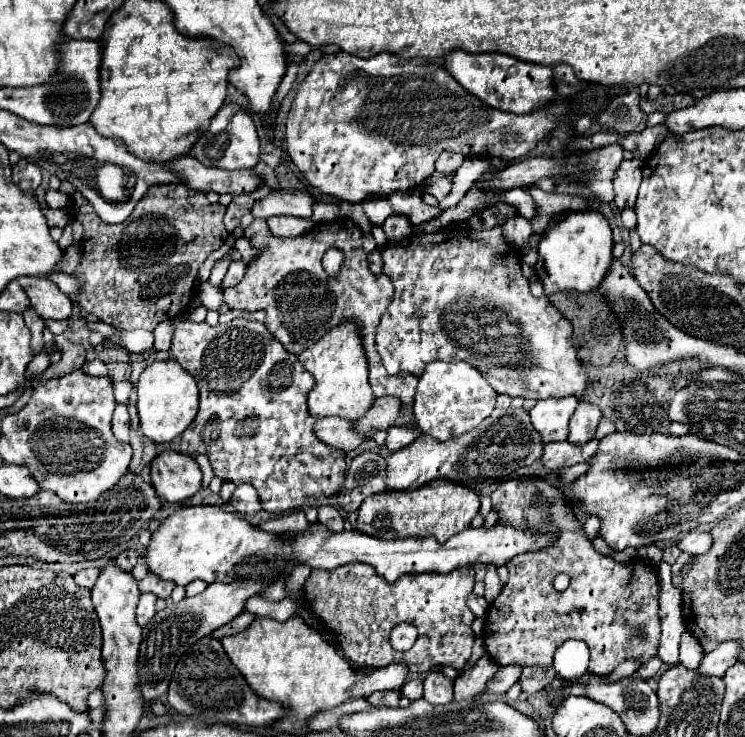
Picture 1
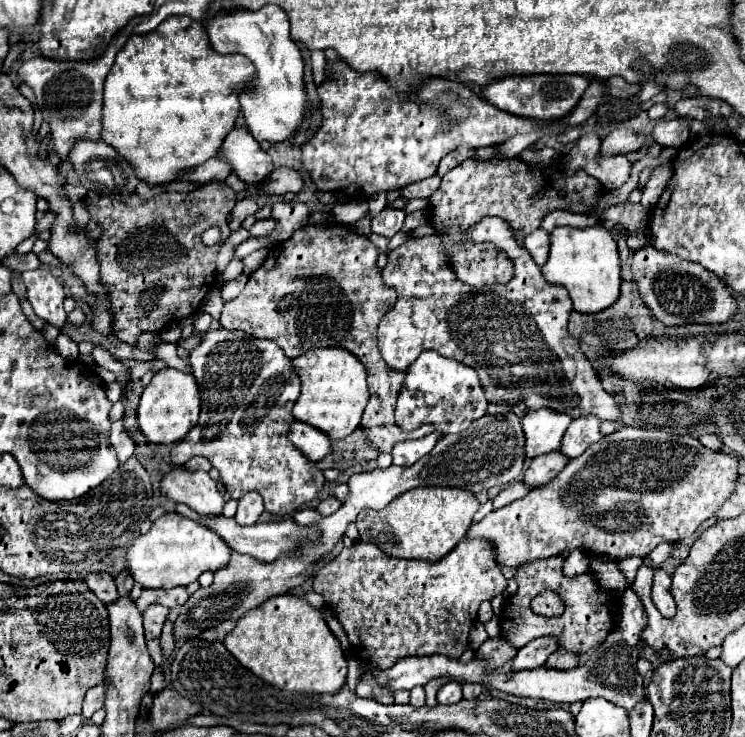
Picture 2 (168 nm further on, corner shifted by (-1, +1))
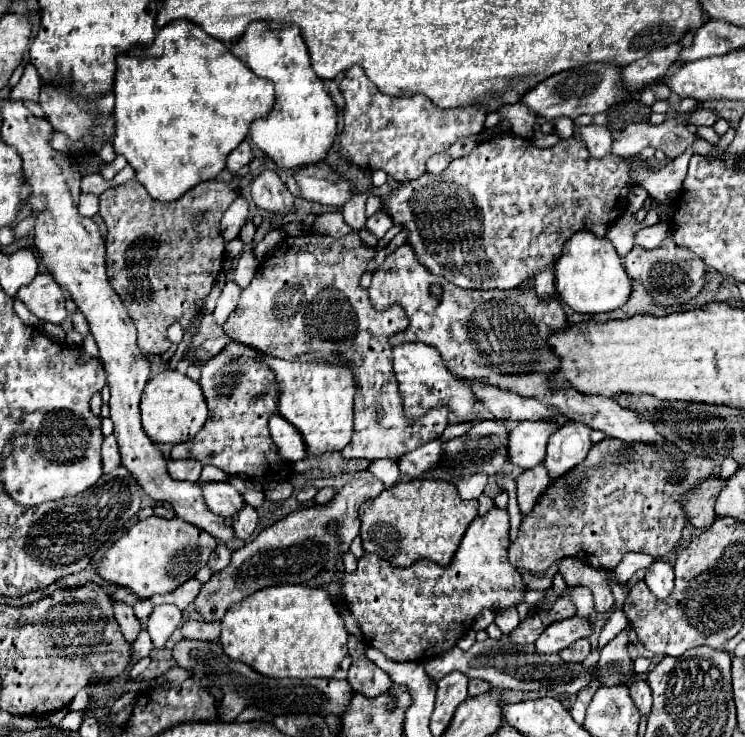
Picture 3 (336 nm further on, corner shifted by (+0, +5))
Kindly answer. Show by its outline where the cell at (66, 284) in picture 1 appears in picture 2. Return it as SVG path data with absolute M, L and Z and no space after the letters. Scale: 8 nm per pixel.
M30 252L27 255L13 254L8 256L3 265L17 272L24 272L27 270L35 270L39 268L39 259L34 252Z

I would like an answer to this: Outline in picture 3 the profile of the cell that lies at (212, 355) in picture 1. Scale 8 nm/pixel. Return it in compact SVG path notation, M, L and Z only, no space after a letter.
M229 344L221 354L209 358L201 368L201 388L209 406L205 428L189 442L175 444L173 460L199 460L221 468L229 476L247 476L259 486L273 486L289 476L289 464L277 462L277 448L269 436L269 416L277 412L277 380L273 370L263 362L263 352L243 344Z

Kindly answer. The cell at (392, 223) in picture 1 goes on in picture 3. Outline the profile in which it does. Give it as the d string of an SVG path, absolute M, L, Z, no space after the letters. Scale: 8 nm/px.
M375 212L371 218L367 218L367 224L365 224L365 228L367 228L377 240L381 240L391 226L393 226L393 220L389 220L389 216L385 216L385 212Z

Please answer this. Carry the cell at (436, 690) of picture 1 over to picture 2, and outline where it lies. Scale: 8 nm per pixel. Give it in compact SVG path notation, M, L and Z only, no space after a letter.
M448 682L438 690L436 698L438 698L438 704L454 704L462 700L462 686L458 682Z

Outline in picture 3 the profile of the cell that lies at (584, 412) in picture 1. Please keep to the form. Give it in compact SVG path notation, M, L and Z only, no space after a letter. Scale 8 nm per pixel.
M569 422L557 428L557 432L549 438L543 464L553 482L585 460L591 448L589 434L591 428L587 428L583 422Z

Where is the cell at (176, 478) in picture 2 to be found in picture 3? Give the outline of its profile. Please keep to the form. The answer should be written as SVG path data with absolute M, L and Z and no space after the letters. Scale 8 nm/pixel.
M229 482L205 484L205 486L201 486L201 490L203 490L203 496L205 496L209 508L223 518L235 516L245 506L243 496Z

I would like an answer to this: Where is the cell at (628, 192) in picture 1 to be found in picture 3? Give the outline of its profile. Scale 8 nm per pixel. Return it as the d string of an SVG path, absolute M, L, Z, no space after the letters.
M581 126L575 130L575 136L581 138L587 148L589 148L589 154L593 158L603 158L611 152L611 142L613 142L613 136L609 132L609 128L605 126Z

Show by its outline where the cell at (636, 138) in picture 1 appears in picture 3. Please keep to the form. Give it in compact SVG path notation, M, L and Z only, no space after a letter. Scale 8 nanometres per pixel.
M709 108L697 110L697 112L693 114L693 124L695 124L695 126L713 126L717 120L719 120L719 116L717 116L713 110L709 110Z

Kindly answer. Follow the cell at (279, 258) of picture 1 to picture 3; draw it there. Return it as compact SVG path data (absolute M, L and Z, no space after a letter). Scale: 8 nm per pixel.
M351 232L343 238L331 236L297 236L287 238L273 256L261 262L255 272L255 278L247 288L243 288L239 298L239 310L233 312L225 324L225 332L251 348L259 348L267 356L283 358L289 362L319 362L339 356L353 372L357 392L355 392L355 432L351 442L343 448L341 456L367 458L367 460L399 460L403 454L439 438L447 426L447 408L437 408L437 412L427 412L421 418L407 418L403 412L403 400L399 392L393 368L391 368L391 346L387 338L409 326L409 320L401 306L391 306L385 312L373 310L369 304L367 290L361 288L359 280L367 270L369 260L375 256L375 248L361 244L359 234Z

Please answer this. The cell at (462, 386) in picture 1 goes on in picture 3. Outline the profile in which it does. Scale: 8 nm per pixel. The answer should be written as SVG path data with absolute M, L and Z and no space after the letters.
M405 342L399 346L393 346L393 372L399 382L399 390L405 404L405 416L419 418L431 408L449 408L461 418L467 418L473 412L473 406L477 400L473 400L473 392L461 384L457 376L453 376L445 364L441 364L441 356L435 348L429 348L421 342Z

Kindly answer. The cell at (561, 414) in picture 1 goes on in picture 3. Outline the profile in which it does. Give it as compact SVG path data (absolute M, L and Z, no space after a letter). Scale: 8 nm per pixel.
M519 422L509 432L509 462L521 470L531 470L545 458L545 444L555 432L553 424L545 422Z

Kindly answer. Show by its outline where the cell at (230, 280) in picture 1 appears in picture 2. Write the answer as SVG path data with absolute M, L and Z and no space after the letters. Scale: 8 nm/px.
M240 274L238 278L224 282L224 284L222 284L222 300L232 300L234 296L238 296L238 294L242 292L246 280L248 280L248 276L246 276L246 274Z

